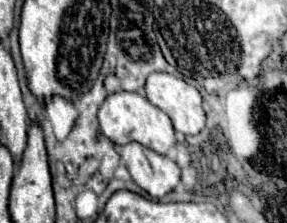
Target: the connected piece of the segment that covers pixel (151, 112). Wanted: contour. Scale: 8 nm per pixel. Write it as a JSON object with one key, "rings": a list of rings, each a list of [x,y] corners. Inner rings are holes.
{"rings":[[[119,91],[119,93],[109,95],[99,109],[99,125],[101,125],[103,135],[117,145],[127,145],[131,141],[137,141],[161,155],[167,155],[167,151],[177,143],[173,125],[171,125],[171,119],[167,117],[167,113],[163,113],[159,107],[151,105],[147,101],[147,97],[143,97],[139,93]]]}

